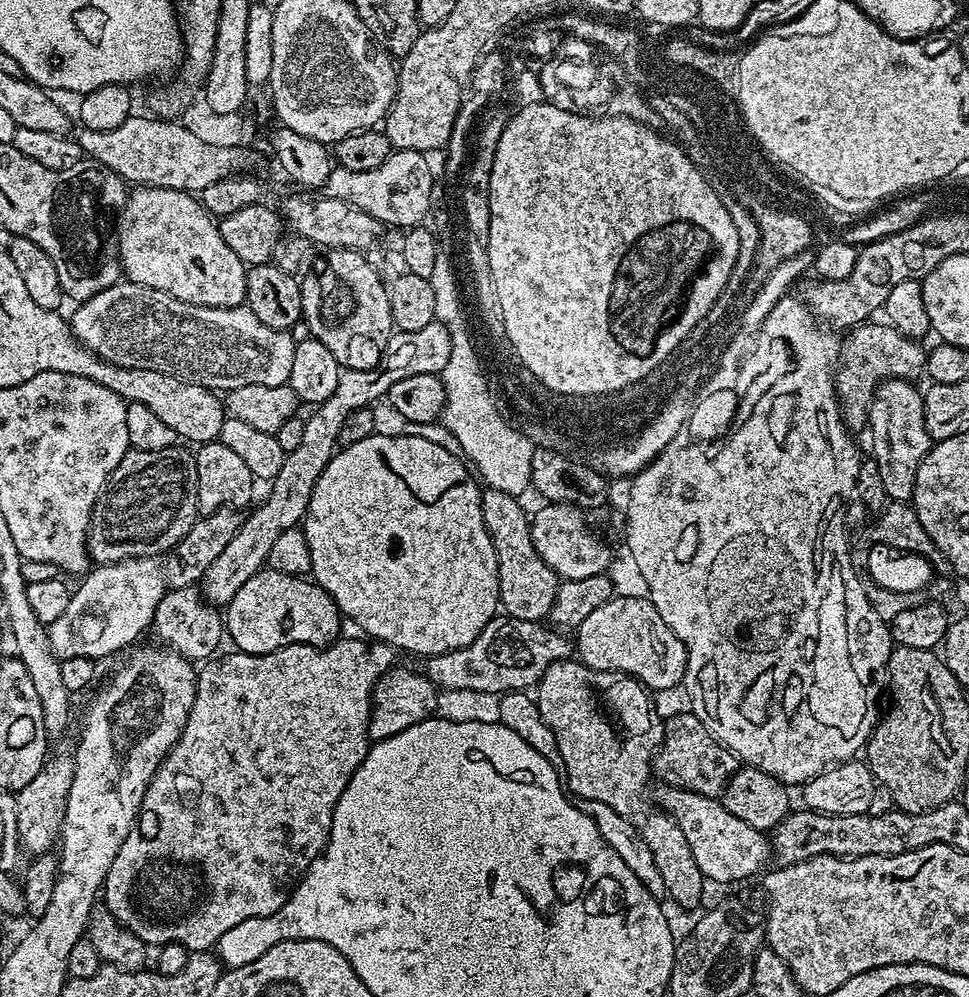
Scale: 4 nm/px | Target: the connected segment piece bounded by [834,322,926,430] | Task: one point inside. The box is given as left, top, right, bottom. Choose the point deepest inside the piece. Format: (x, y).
(872, 353)

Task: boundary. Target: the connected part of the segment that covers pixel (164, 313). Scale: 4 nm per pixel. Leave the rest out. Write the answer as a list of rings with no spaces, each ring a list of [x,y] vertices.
[[[121,282],[94,294],[94,298],[79,301],[76,313],[70,316],[72,333],[106,362],[123,368],[158,370],[174,378],[189,380],[203,388],[231,390],[242,386],[278,386],[287,383],[290,366],[294,366],[296,341],[291,331],[279,332],[258,322],[247,306],[211,308],[182,302],[168,292],[147,288],[145,284]]]

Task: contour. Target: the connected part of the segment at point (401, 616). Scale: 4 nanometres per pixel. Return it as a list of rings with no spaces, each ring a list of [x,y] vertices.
[[[374,434],[370,438],[362,438],[362,442],[343,445],[336,455],[330,458],[326,470],[322,470],[322,478],[318,478],[318,486],[314,486],[314,494],[310,494],[310,506],[304,515],[302,527],[310,550],[311,579],[319,584],[322,590],[326,590],[330,598],[334,598],[334,602],[340,608],[341,617],[348,619],[349,616],[365,632],[361,632],[365,637],[390,644],[401,653],[413,652],[416,656],[427,658],[440,656],[454,648],[470,646],[470,642],[474,642],[474,638],[478,638],[478,634],[482,634],[486,625],[498,615],[500,608],[498,558],[494,542],[482,518],[481,485],[476,485],[477,477],[472,472],[473,477],[468,473],[469,465],[459,455],[444,450],[434,442],[405,434],[380,435]]]

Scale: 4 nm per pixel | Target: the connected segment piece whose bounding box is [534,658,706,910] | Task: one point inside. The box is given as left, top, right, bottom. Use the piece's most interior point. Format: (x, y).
(606, 728)

